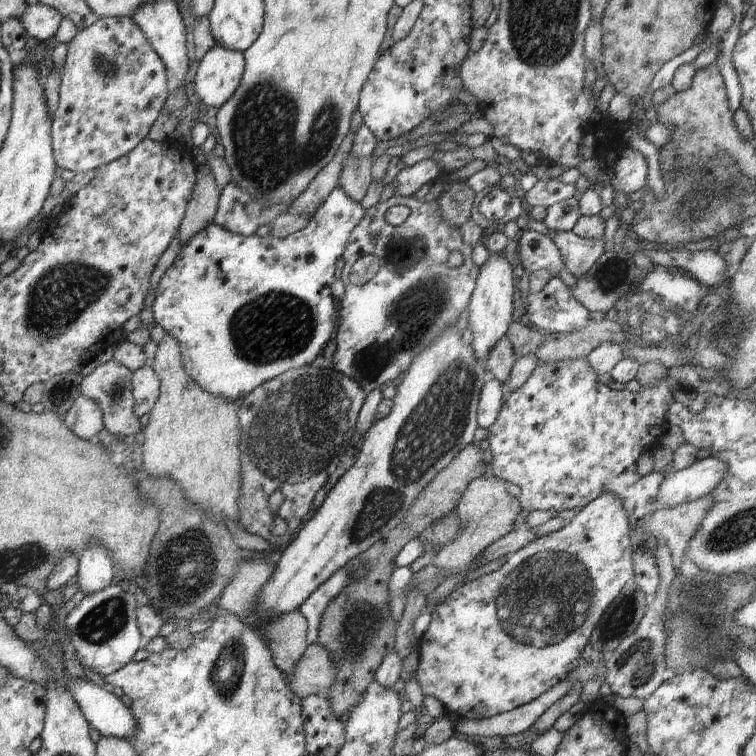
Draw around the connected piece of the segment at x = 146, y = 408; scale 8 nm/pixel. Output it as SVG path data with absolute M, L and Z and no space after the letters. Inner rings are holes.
M145 364L133 372L132 390L135 400L134 412L139 418L148 415L159 397L160 381L157 374Z

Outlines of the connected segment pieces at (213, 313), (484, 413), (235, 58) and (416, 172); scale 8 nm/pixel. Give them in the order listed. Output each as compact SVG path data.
M336 187L326 198L326 200L311 214L309 223L298 232L281 239L280 237L261 237L252 235L245 237L232 234L229 230L210 223L194 237L187 240L187 243L180 249L174 264L166 270L160 279L159 285L155 288L156 296L153 302L152 314L155 322L160 324L168 334L178 341L181 354L181 361L188 376L196 381L202 390L207 390L210 394L224 397L229 401L239 403L244 396L253 392L256 387L272 380L290 368L300 368L308 366L316 360L318 354L322 354L328 342L334 337L336 322L336 300L332 296L332 282L334 282L334 264L342 256L343 250L349 241L351 230L360 222L365 215L365 210L360 203L354 202L340 187Z
M492 379L483 384L477 402L477 424L489 429L498 418L500 409L504 404L505 390L503 383Z
M216 43L203 54L195 75L195 91L203 108L220 108L236 92L245 69L242 51Z
M424 159L413 166L402 168L400 173L394 178L391 188L394 196L412 197L414 194L431 180L438 179L443 169L438 167L438 162Z

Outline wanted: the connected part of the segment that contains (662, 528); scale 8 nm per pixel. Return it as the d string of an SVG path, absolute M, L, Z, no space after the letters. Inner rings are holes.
M710 493L692 502L660 508L638 521L635 528L665 542L670 549L673 566L679 570L682 562L686 560L685 550L690 539L712 507L713 494Z

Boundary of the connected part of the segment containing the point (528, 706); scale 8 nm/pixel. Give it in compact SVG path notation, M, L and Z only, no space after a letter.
M564 679L562 682L547 690L542 696L523 704L514 710L485 719L460 721L456 720L455 731L468 736L516 736L526 732L531 726L563 696L566 696L575 685L574 681Z

